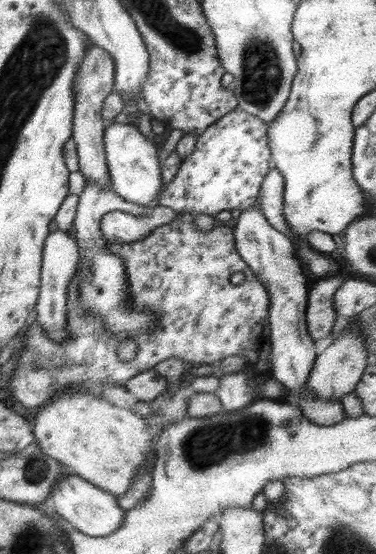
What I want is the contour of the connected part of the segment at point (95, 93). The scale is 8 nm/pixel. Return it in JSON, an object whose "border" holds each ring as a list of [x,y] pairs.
{"border":[[[92,46],[83,56],[79,70],[73,78],[73,91],[76,92],[76,106],[72,128],[72,140],[75,142],[78,159],[78,171],[85,177],[86,182],[93,182],[99,188],[110,188],[110,175],[104,149],[104,131],[106,124],[101,116],[105,98],[114,90],[115,62],[111,55],[101,47]]]}

